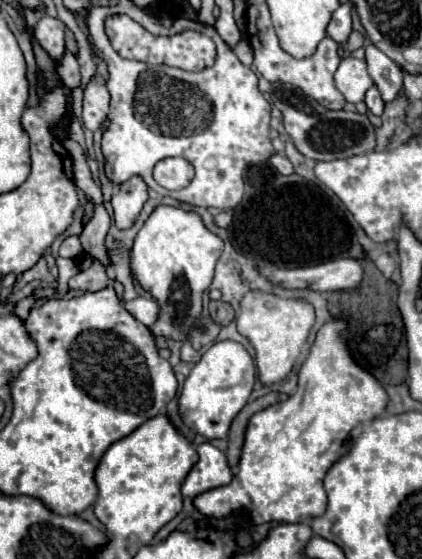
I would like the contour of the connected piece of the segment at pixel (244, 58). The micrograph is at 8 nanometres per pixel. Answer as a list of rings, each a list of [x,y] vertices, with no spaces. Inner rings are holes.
[[[244,39],[244,41],[240,41],[236,47],[234,47],[234,53],[238,55],[238,59],[244,63],[244,65],[252,65],[252,61],[254,61],[254,57],[252,57],[252,47],[248,45],[248,41]]]

